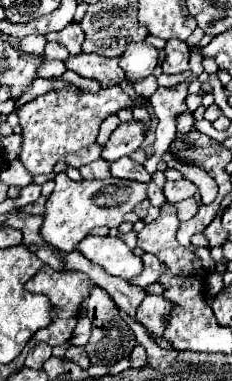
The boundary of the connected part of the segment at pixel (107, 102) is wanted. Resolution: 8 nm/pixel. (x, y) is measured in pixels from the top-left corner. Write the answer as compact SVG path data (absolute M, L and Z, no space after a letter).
M119 85L99 89L97 93L89 93L83 89L79 89L79 91L59 89L59 91L49 91L45 95L39 95L37 99L25 103L17 111L19 125L23 129L21 131L23 151L19 155L19 161L33 175L51 173L55 163L63 155L79 151L81 147L95 143L97 131L109 115L115 115L117 111L133 107L133 105L135 105L135 101Z

